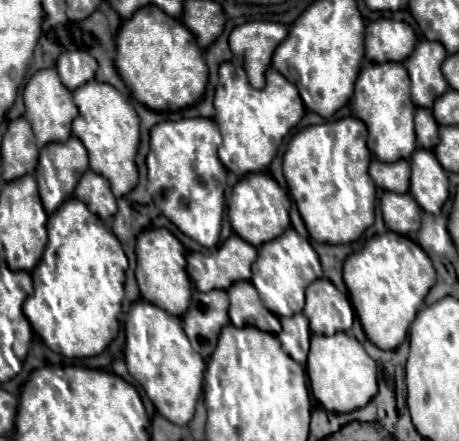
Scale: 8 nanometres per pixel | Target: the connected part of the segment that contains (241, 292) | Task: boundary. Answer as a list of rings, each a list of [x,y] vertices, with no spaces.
[[[238,281],[228,289],[230,297],[230,321],[236,327],[258,327],[260,331],[268,333],[280,333],[280,321],[276,315],[272,315],[260,301],[256,287],[250,281]]]

